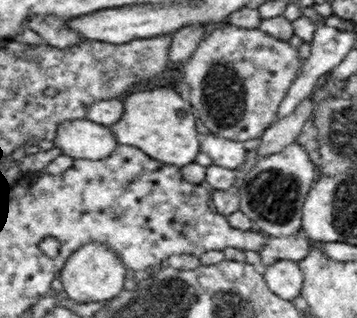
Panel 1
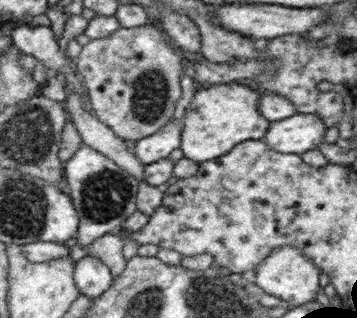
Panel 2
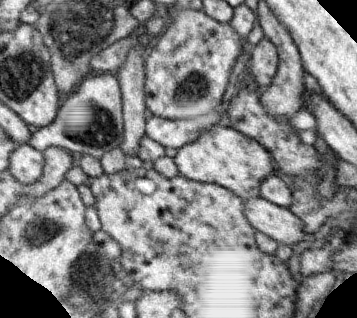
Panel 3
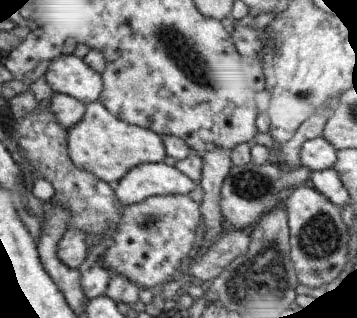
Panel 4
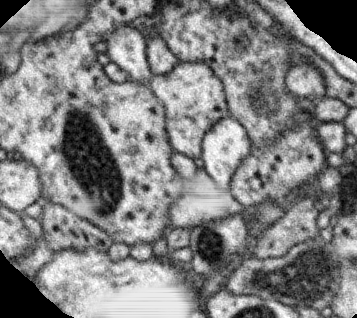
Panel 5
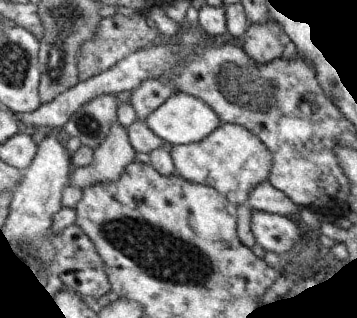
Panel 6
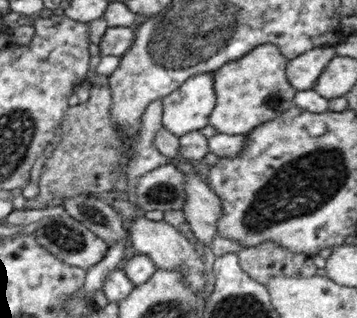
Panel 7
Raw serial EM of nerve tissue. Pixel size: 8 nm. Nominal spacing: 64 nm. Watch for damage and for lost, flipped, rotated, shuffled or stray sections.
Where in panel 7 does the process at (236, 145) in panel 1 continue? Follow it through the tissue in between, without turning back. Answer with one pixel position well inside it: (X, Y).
(187, 110)

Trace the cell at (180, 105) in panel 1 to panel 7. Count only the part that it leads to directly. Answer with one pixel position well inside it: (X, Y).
(254, 90)

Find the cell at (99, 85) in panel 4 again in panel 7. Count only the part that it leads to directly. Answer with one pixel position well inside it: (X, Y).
(338, 77)

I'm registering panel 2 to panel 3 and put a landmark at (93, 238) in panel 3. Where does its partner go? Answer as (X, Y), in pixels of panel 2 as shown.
(185, 272)

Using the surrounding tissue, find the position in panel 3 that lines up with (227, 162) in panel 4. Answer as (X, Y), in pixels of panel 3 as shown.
(120, 156)

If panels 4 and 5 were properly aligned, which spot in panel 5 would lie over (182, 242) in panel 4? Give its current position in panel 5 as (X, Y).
(281, 192)

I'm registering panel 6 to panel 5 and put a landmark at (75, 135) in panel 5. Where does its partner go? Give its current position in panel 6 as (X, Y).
(180, 268)

